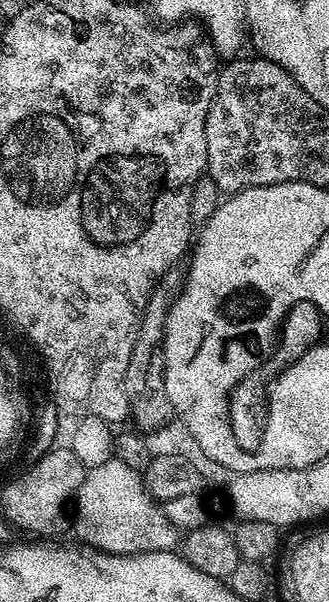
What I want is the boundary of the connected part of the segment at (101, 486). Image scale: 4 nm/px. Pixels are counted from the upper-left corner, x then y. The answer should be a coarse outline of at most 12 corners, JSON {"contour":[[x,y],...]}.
{"contour":[[112,456],[86,471],[73,530],[103,554],[174,551],[144,475]]}

